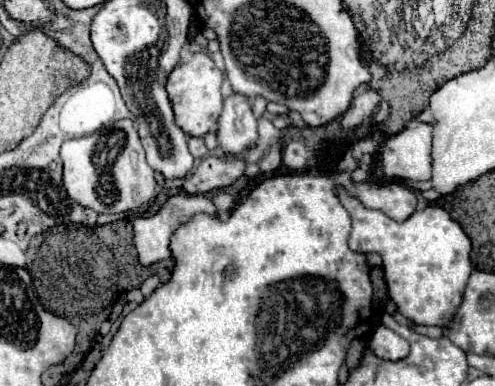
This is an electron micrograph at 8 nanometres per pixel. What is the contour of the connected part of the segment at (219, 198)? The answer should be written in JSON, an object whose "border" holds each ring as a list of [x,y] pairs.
{"border":[[[218,191],[218,193],[212,197],[212,203],[216,205],[216,209],[218,209],[220,213],[226,213],[226,211],[232,207],[234,197],[232,197],[232,195],[228,195],[226,191]]]}

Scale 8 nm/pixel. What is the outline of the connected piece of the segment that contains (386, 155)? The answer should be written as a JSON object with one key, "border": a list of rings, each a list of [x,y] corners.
{"border":[[[410,123],[386,139],[380,165],[388,179],[426,181],[432,175],[432,125]]]}

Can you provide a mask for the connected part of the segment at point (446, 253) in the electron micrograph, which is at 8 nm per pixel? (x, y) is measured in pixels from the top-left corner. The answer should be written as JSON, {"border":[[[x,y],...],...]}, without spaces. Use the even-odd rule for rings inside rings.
{"border":[[[336,187],[336,195],[352,217],[352,233],[348,237],[348,247],[352,251],[366,251],[366,253],[376,251],[382,255],[388,293],[390,293],[390,299],[396,303],[398,311],[418,325],[446,327],[462,303],[464,287],[472,273],[472,263],[470,263],[472,245],[470,245],[468,235],[462,231],[462,227],[456,221],[452,221],[450,215],[442,207],[426,207],[424,211],[416,211],[414,215],[410,215],[406,221],[396,223],[394,219],[386,217],[382,211],[366,209],[344,187]]]}

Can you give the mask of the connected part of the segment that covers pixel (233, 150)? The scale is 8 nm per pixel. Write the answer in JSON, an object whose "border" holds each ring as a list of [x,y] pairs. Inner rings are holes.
{"border":[[[236,93],[224,101],[224,109],[218,121],[218,143],[224,153],[238,155],[256,143],[256,117],[250,103],[252,101],[248,97]]]}

